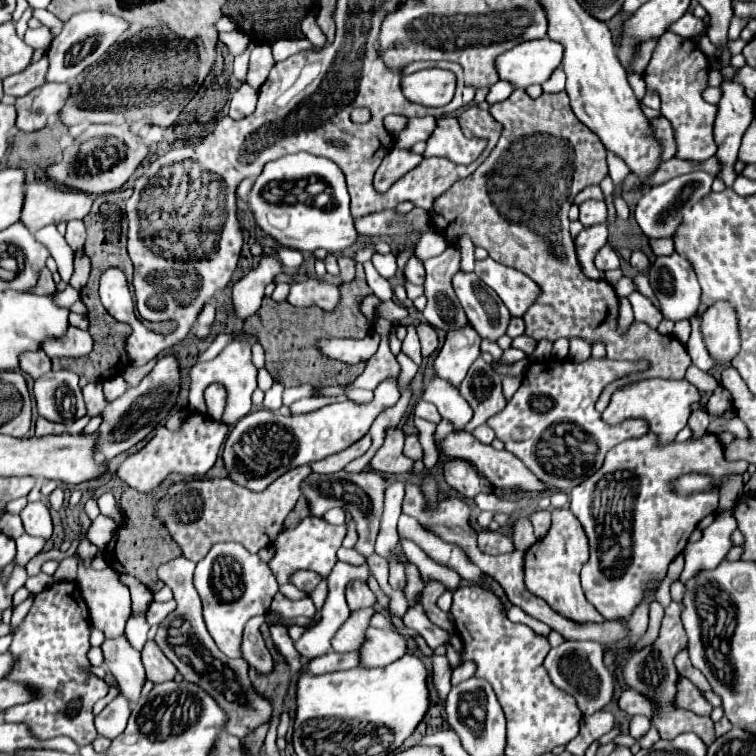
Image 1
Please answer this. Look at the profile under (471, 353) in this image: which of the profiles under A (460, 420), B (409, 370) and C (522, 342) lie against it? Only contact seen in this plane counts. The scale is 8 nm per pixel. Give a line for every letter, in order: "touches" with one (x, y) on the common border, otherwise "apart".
A: touches (445, 382)
B: apart
C: apart

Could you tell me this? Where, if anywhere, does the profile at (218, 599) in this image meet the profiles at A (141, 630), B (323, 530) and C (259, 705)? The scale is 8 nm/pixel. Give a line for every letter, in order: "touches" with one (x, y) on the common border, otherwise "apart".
A: apart
B: touches (273, 574)
C: touches (204, 621)

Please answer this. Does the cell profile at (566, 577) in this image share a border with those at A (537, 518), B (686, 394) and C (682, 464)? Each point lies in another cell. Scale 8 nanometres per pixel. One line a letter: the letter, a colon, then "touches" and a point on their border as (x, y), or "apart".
A: touches (550, 525)
B: apart
C: touches (584, 563)

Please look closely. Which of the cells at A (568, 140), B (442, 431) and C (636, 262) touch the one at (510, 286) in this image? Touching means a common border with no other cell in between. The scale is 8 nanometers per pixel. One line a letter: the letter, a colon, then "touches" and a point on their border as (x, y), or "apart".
A: touches (524, 274)
B: apart
C: apart

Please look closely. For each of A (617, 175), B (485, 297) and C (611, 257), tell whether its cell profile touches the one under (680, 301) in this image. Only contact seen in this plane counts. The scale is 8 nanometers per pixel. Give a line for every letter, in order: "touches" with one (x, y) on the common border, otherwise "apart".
A: apart
B: apart
C: apart

